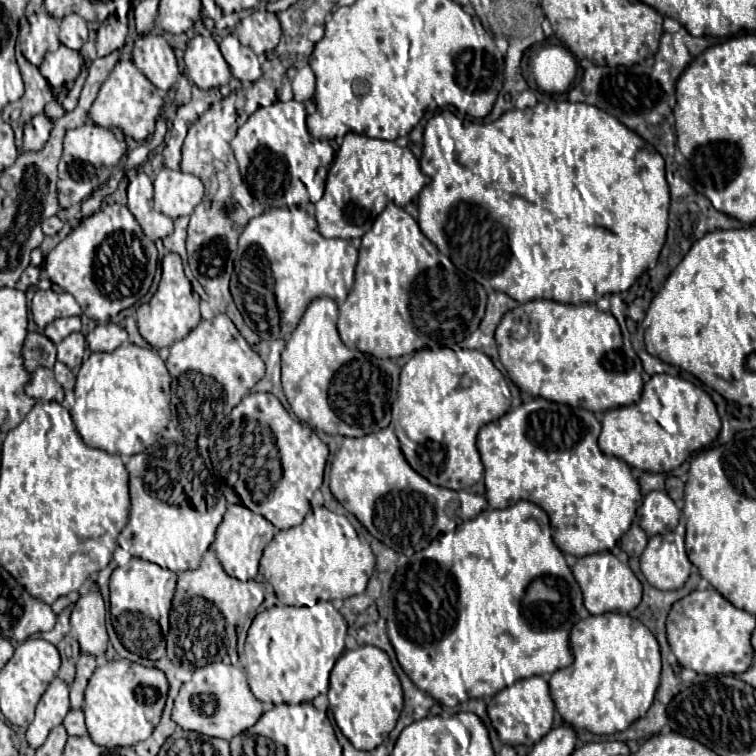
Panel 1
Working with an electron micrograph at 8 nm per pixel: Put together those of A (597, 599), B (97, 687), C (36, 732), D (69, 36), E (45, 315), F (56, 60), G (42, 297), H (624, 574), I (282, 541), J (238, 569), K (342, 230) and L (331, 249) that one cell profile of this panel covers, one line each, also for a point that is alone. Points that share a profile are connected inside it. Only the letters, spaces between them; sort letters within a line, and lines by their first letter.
A H
B
C
D
E G
F
I
J
K
L

